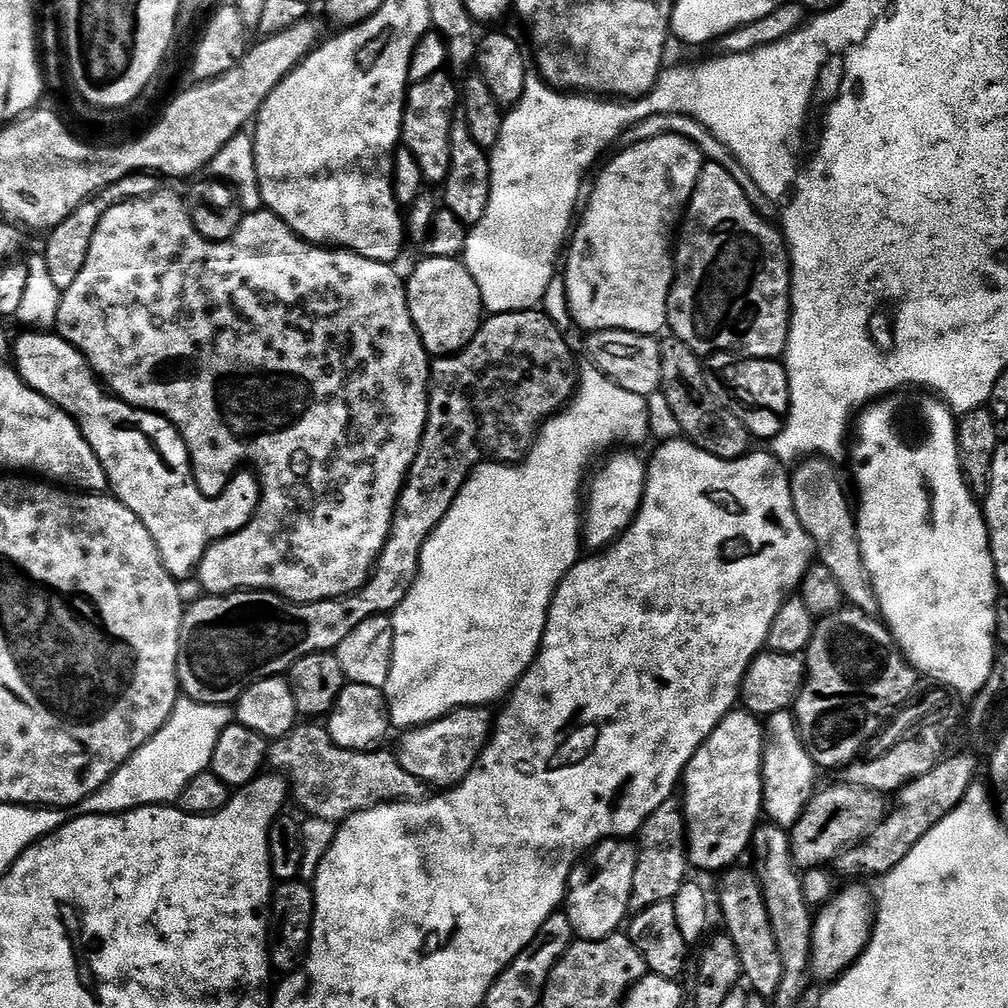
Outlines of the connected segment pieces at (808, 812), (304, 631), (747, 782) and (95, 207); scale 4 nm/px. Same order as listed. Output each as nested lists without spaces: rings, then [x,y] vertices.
[[[851,783],[819,789],[790,830],[792,860],[799,871],[812,871],[833,863],[842,851],[862,842],[887,816],[887,799],[883,793]]]
[[[529,310],[527,312],[497,312],[489,315],[472,341],[461,352],[451,356],[442,356],[431,361],[432,383],[428,393],[428,425],[424,431],[424,438],[420,443],[420,450],[416,455],[414,466],[408,472],[408,481],[404,483],[400,491],[400,500],[396,504],[396,516],[392,520],[392,533],[388,536],[386,546],[382,554],[376,559],[376,566],[372,575],[359,592],[350,596],[340,596],[337,600],[319,600],[313,604],[298,604],[294,600],[286,600],[274,592],[232,592],[228,596],[201,595],[200,599],[193,600],[187,605],[184,613],[184,625],[182,626],[182,638],[180,639],[180,661],[178,662],[178,674],[180,675],[180,691],[189,700],[197,700],[206,706],[228,706],[243,695],[246,684],[240,680],[249,678],[279,677],[287,673],[293,664],[298,663],[304,656],[315,652],[330,652],[346,638],[346,634],[354,631],[366,618],[391,613],[406,598],[406,594],[412,589],[416,580],[416,573],[420,571],[420,551],[428,536],[442,522],[442,518],[450,510],[455,502],[460,487],[468,479],[472,469],[485,462],[516,462],[531,449],[541,428],[547,425],[548,419],[561,411],[577,395],[578,392],[578,368],[576,372],[576,356],[568,345],[566,337],[560,333],[560,328],[541,310]]]
[[[733,710],[704,739],[684,769],[682,811],[688,859],[693,869],[723,873],[751,846],[764,807],[764,775],[760,771],[764,765],[765,739],[765,725],[756,716],[745,710]]]
[[[152,174],[125,176],[118,183],[108,185],[95,199],[78,206],[78,210],[74,210],[74,214],[70,214],[70,218],[66,218],[57,228],[51,229],[47,233],[48,245],[42,249],[42,255],[46,266],[50,269],[50,278],[53,279],[54,286],[58,286],[62,290],[69,288],[73,285],[74,278],[78,278],[78,274],[82,274],[82,266],[86,266],[90,242],[94,238],[94,230],[98,226],[100,217],[104,215],[104,211],[131,197],[152,195],[158,188],[156,180],[157,177]]]

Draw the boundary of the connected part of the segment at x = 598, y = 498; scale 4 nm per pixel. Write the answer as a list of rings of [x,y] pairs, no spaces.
[[[617,451],[617,456],[609,455],[600,473],[591,477],[586,488],[586,511],[582,516],[582,540],[592,550],[604,550],[620,539],[628,525],[636,518],[640,502],[644,499],[644,484],[648,480],[645,457],[635,456],[635,451]]]

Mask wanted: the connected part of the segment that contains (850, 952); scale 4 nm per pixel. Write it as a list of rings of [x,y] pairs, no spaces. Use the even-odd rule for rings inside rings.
[[[858,884],[829,899],[817,913],[812,927],[812,950],[809,969],[812,978],[829,984],[861,955],[875,923],[876,904],[869,890]]]

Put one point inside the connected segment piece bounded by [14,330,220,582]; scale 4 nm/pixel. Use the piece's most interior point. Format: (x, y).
(148, 467)

